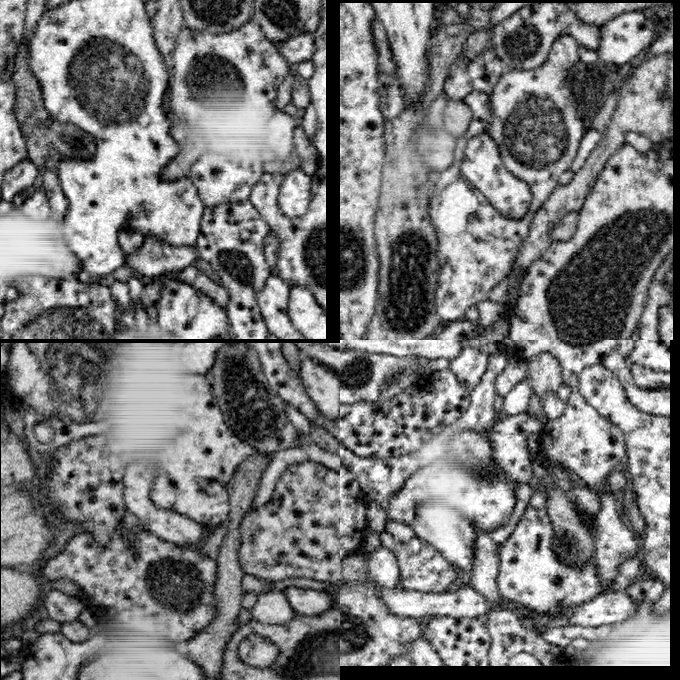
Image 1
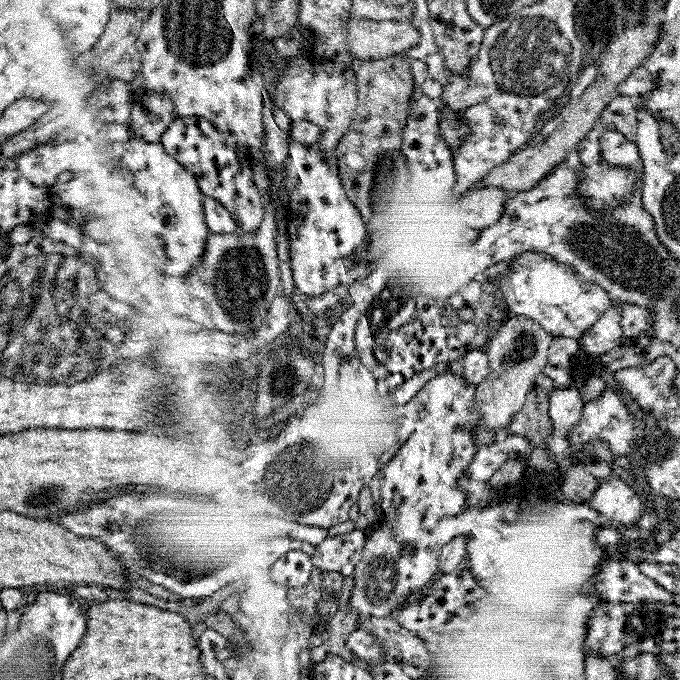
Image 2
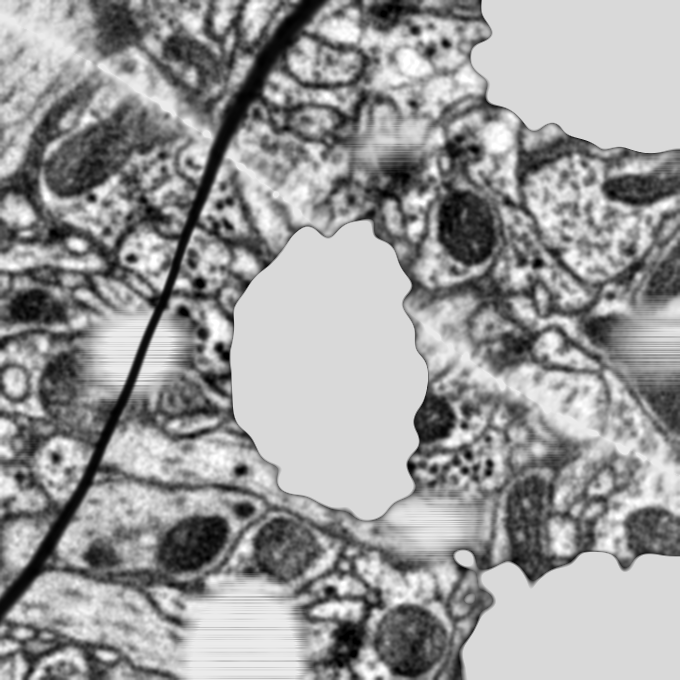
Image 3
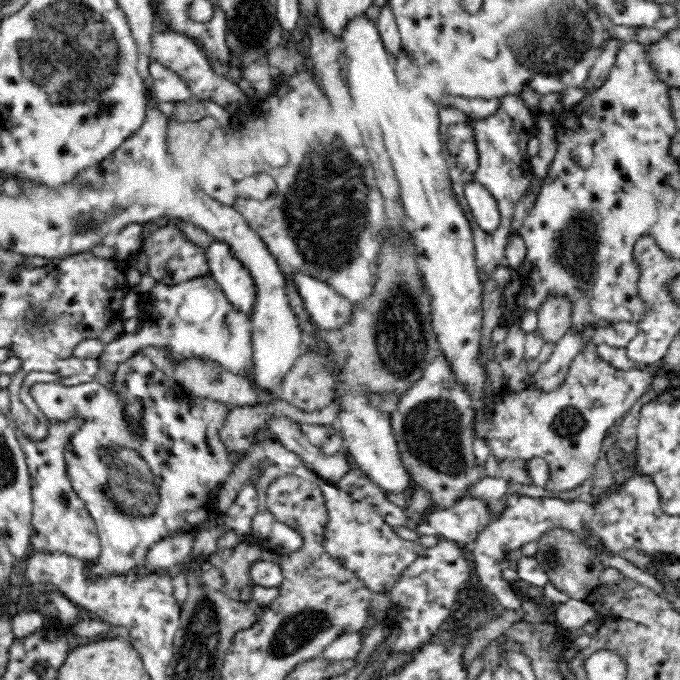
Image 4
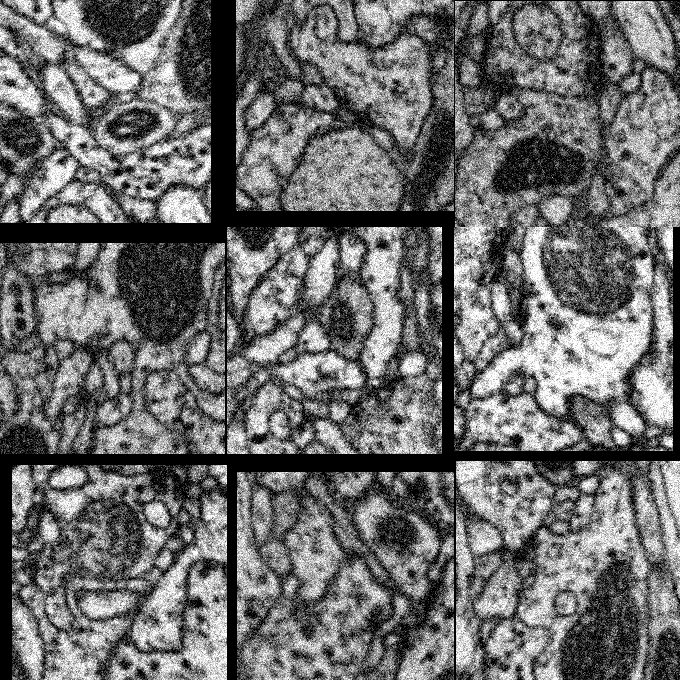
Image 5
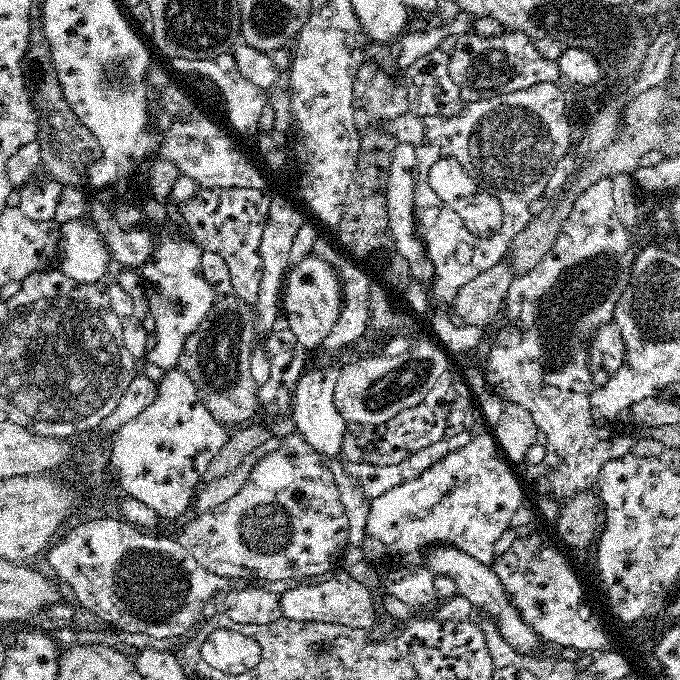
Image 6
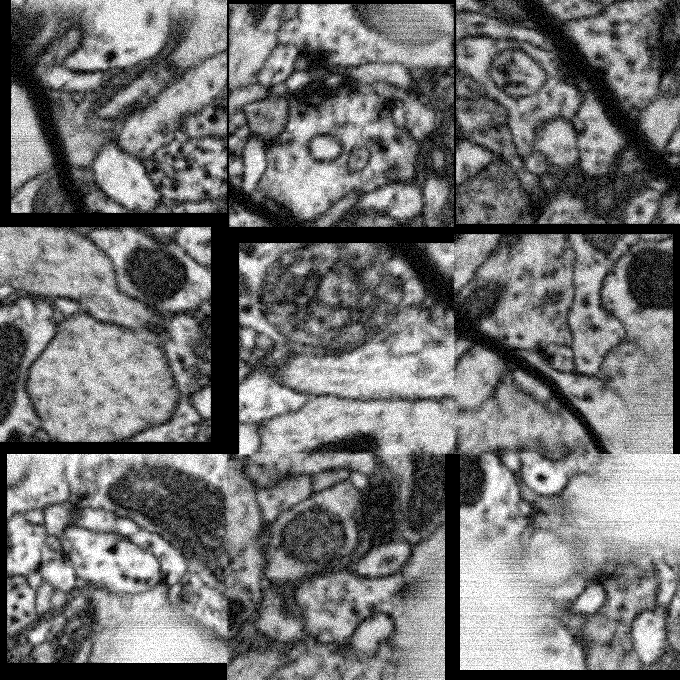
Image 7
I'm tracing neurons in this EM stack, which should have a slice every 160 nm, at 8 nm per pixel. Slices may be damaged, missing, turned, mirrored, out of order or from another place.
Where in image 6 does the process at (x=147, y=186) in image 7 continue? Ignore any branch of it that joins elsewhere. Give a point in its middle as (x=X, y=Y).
(x=314, y=412)

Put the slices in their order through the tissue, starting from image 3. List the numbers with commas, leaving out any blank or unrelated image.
3, 7, 2, 6, 1, 5, 4

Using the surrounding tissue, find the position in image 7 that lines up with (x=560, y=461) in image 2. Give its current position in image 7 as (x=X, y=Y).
(x=316, y=62)

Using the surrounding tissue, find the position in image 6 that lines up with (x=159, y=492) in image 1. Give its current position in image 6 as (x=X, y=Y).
(x=136, y=487)

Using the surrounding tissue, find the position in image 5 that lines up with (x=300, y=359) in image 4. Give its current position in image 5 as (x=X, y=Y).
(x=109, y=122)

